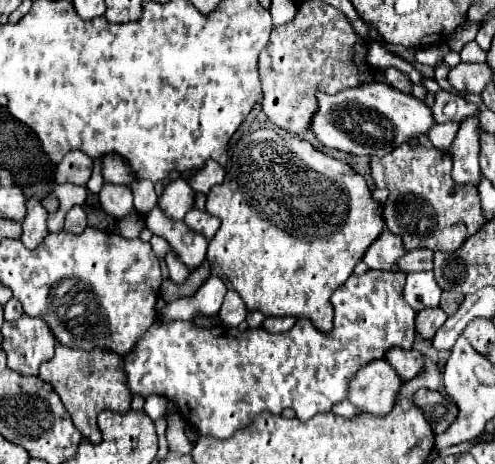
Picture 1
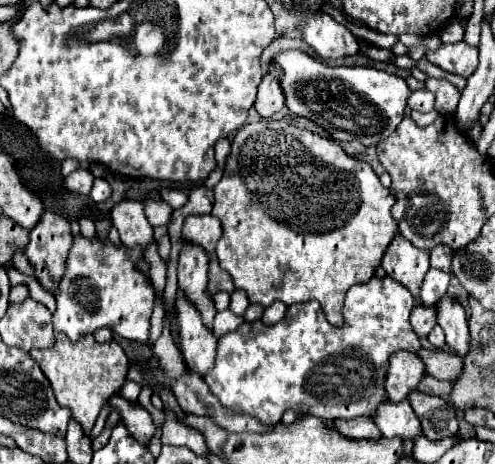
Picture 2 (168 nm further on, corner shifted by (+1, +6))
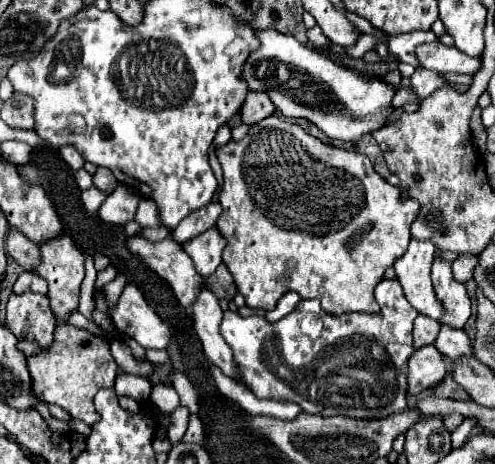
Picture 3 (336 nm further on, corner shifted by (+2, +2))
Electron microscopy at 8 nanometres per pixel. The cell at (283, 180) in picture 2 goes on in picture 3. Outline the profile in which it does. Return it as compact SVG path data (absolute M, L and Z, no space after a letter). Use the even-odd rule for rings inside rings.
M269 115L261 123L253 125L243 139L229 141L227 145L219 147L215 151L215 155L217 155L219 165L223 169L223 189L219 193L219 203L223 205L223 213L217 219L217 229L227 239L227 247L223 249L223 263L227 265L231 275L235 277L237 289L245 297L245 303L249 307L261 307L265 311L271 311L271 309L275 309L277 301L285 293L295 291L303 299L317 297L321 301L321 307L331 315L343 315L349 311L367 311L367 313L379 311L379 305L373 297L373 291L375 291L377 283L383 279L385 269L391 267L399 257L403 257L403 253L409 247L411 223L417 219L417 213L419 213L417 201L413 201L413 199L403 201L401 189L389 185L381 175L377 175L371 161L365 155L355 153L355 151L347 151L347 149L339 149L339 147L331 147L329 143L323 143L321 139L305 133L297 123L291 123L291 121L277 117L277 115Z

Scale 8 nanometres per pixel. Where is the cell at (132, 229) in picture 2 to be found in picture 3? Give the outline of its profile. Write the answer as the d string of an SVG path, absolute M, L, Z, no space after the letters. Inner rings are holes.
M131 237L127 245L151 271L171 285L181 307L193 305L203 289L203 277L195 271L195 265L183 247L179 247L171 237L159 243L149 243L143 237Z

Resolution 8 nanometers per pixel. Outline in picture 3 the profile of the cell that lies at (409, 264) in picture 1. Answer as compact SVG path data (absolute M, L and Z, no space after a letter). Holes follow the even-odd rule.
M473 253L459 255L459 259L453 261L453 277L457 281L463 281L463 283L469 281L473 277L473 269L477 267L477 263L479 263L479 259Z

